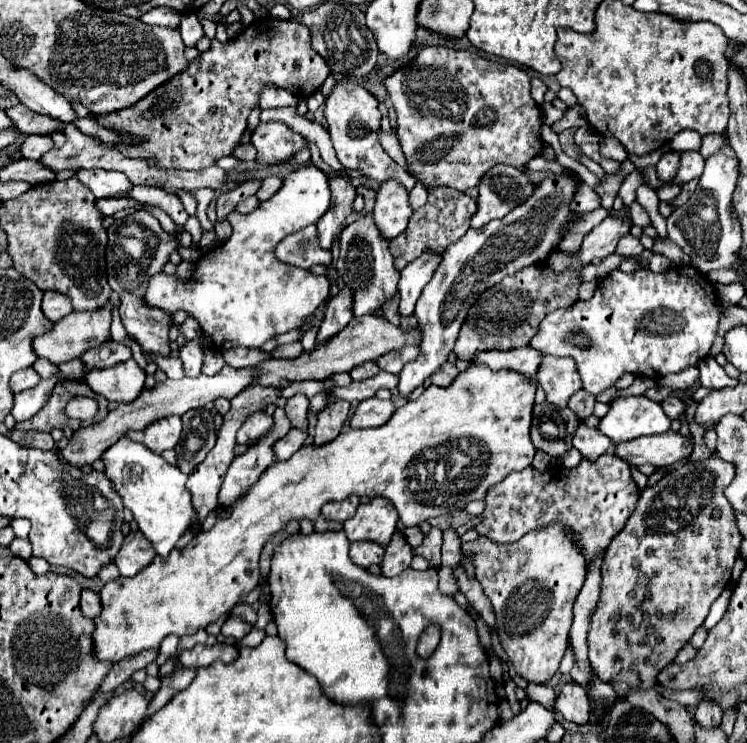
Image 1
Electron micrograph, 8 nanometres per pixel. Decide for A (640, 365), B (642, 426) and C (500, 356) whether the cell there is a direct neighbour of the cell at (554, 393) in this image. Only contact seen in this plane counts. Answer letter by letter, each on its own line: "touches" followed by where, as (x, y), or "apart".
A: touches (574, 362)
B: apart
C: touches (539, 366)

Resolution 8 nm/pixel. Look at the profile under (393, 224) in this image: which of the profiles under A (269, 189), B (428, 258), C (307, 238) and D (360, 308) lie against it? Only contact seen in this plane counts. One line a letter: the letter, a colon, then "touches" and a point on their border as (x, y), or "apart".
A: apart
B: apart
C: apart
D: touches (377, 228)

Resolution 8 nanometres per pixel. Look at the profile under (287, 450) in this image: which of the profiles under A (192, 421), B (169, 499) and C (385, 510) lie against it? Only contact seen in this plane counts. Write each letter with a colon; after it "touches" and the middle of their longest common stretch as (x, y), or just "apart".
A: apart
B: apart
C: apart

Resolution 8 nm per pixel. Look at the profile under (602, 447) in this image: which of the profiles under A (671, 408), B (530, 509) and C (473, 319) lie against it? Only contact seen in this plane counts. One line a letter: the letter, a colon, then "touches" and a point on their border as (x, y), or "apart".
A: apart
B: touches (596, 459)
C: apart

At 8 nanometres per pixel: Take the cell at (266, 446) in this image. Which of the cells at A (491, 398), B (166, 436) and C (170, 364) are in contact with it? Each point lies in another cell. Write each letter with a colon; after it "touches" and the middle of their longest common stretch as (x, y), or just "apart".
A: touches (261, 474)
B: apart
C: apart

